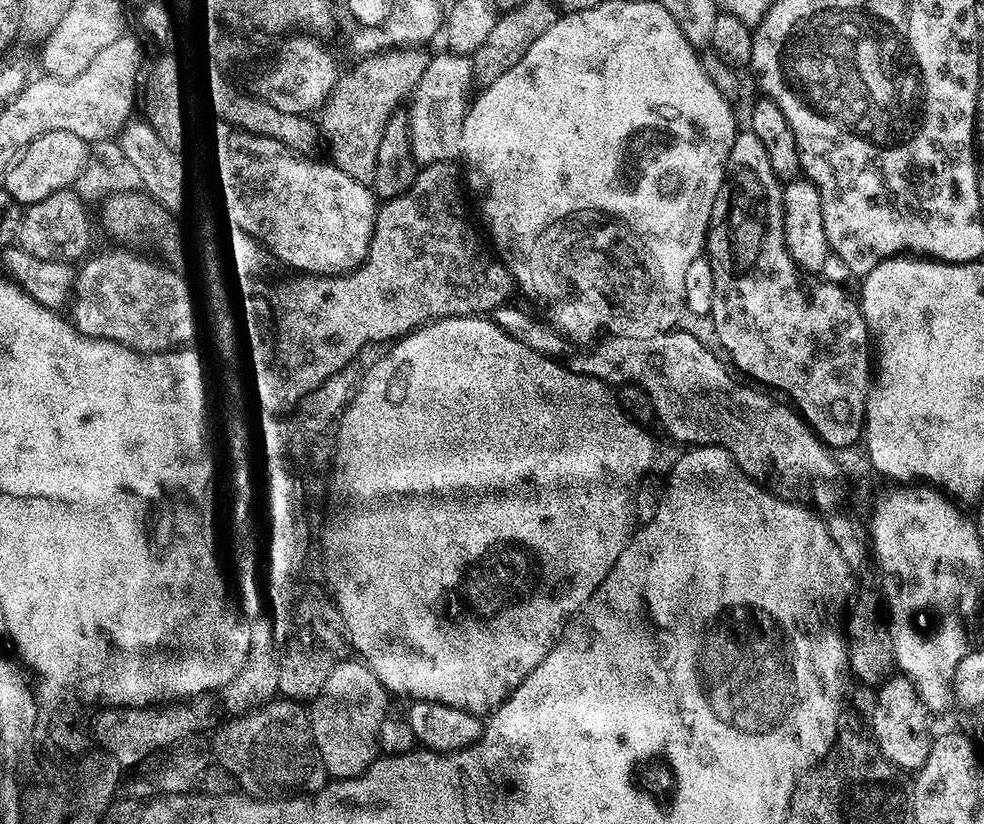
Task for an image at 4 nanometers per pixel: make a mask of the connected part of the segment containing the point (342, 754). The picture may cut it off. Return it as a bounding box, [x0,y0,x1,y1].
[310,659,388,780]

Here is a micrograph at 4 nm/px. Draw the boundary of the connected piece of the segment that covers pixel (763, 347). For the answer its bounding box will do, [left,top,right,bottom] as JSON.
[706,130,874,450]

